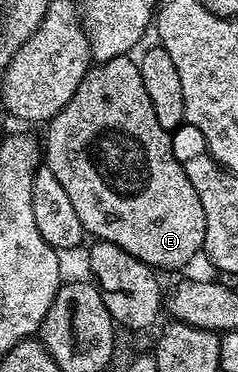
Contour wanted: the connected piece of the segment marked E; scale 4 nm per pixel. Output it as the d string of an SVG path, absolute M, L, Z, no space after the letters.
M131 54L122 55L114 57L113 60L97 62L89 67L86 77L82 77L82 85L78 85L78 89L74 89L74 97L70 97L70 101L66 101L66 105L60 112L48 120L46 124L48 132L42 135L42 159L50 169L50 173L54 173L54 177L58 177L62 189L66 189L66 194L70 197L70 202L74 204L74 209L78 213L78 221L82 221L85 232L93 240L118 245L122 249L126 249L126 253L138 257L138 261L142 261L147 267L153 269L161 269L160 267L182 269L186 265L186 261L203 248L206 237L206 213L202 209L200 194L194 189L194 185L190 185L190 177L186 177L181 156L176 156L176 151L172 148L173 136L158 123L157 114L154 113L150 96L146 93L146 86L142 81L139 62L132 58Z

